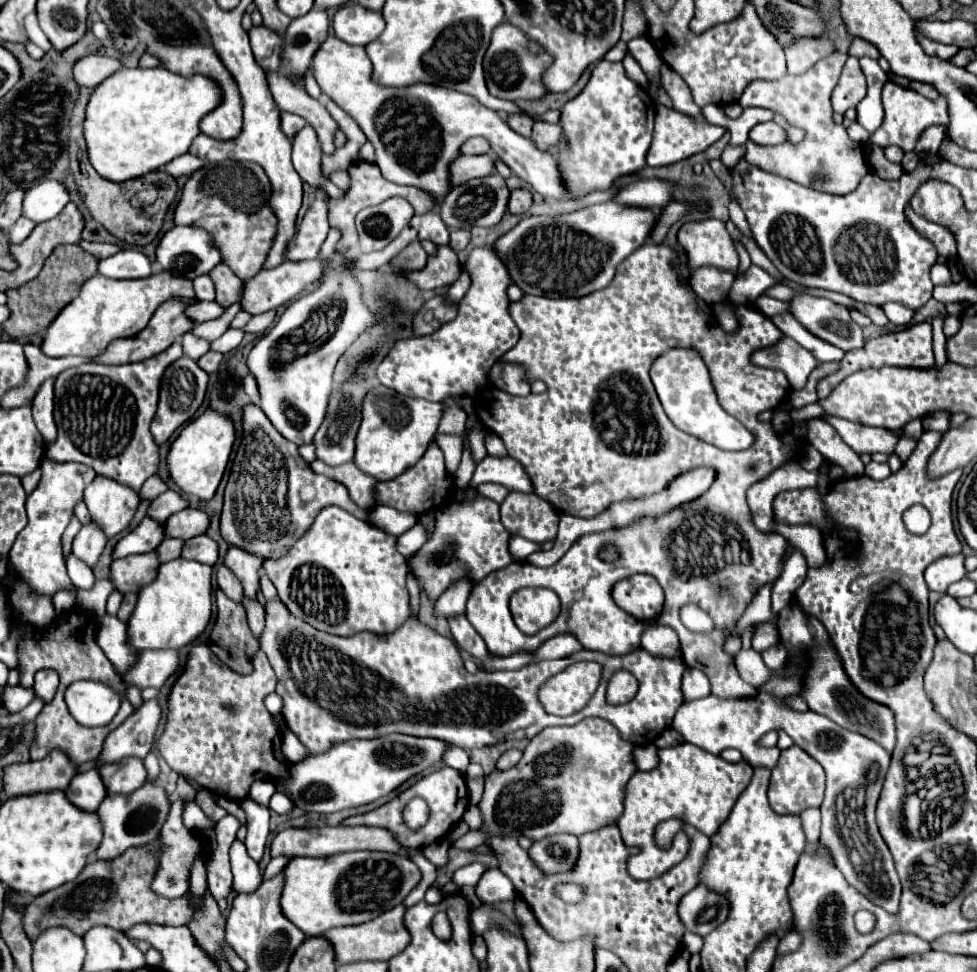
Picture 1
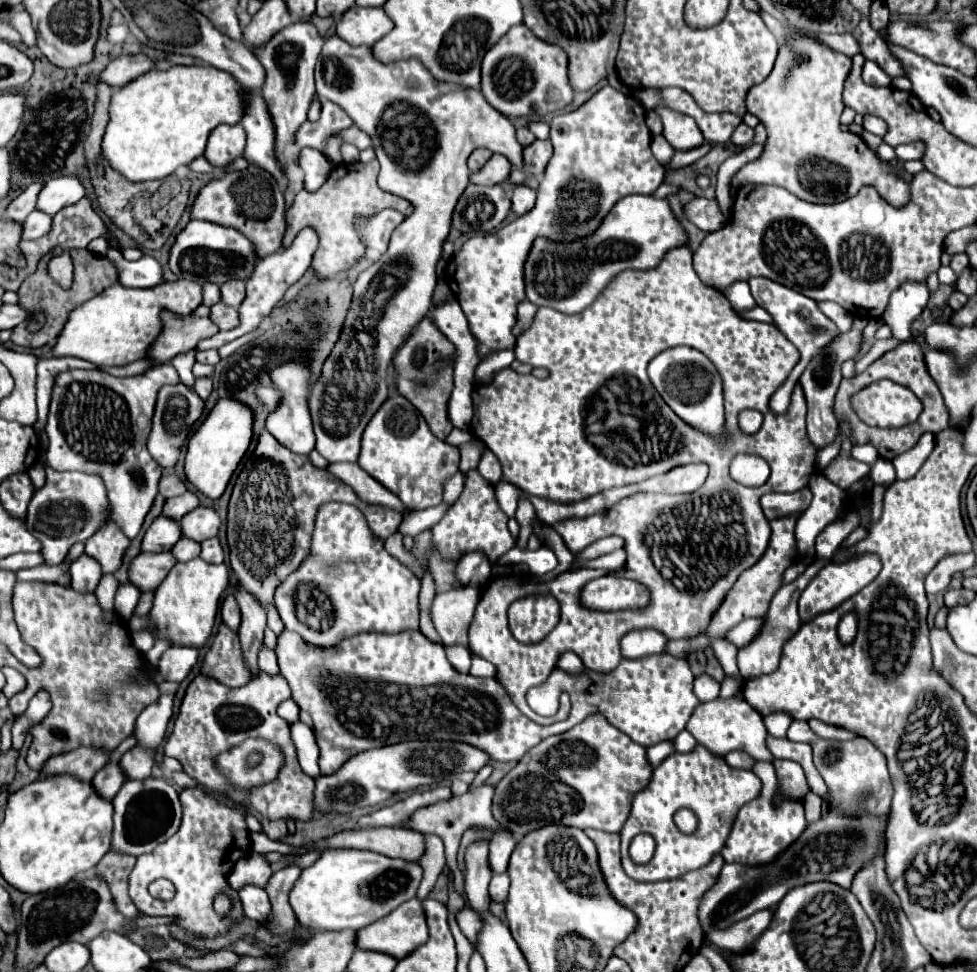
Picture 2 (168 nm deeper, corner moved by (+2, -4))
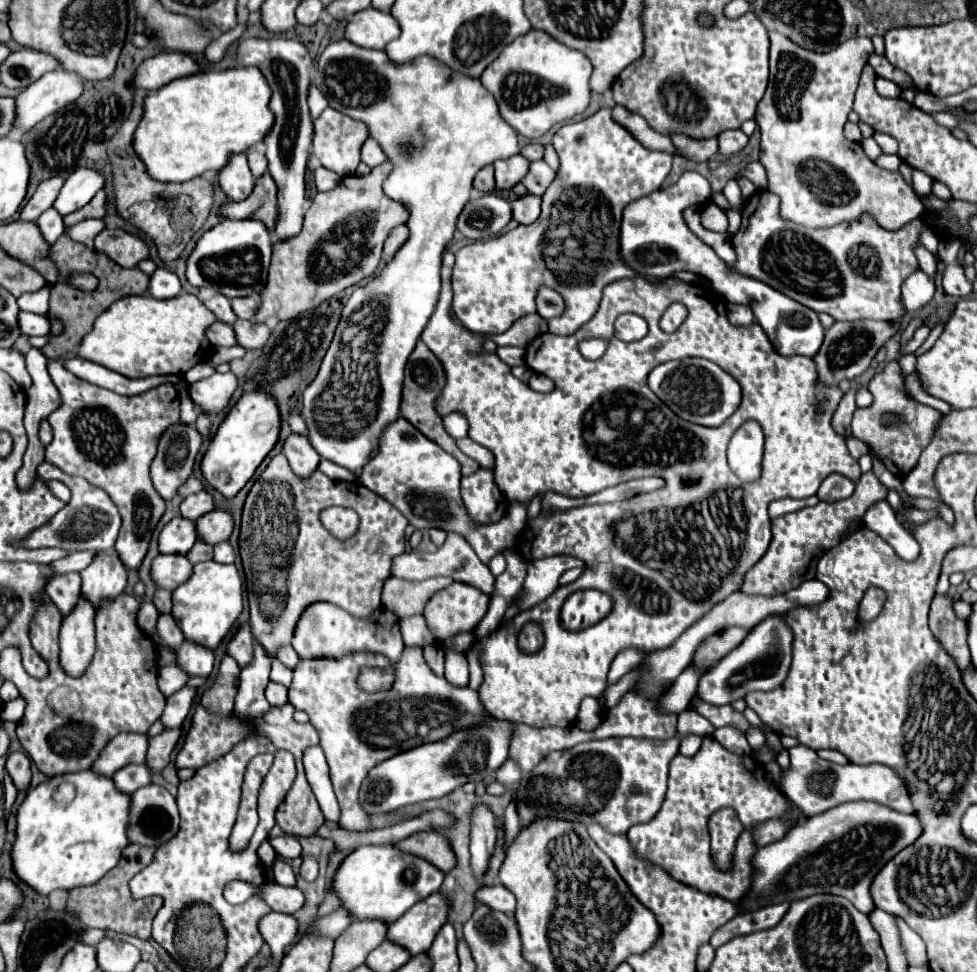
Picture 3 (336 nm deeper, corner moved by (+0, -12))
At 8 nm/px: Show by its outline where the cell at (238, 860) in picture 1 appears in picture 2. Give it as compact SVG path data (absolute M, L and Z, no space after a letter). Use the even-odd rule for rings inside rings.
M257 885L241 887L237 893L239 893L239 901L243 905L243 911L245 911L245 915L249 915L249 919L263 921L267 917L271 903L269 903L269 895L261 887L257 887Z

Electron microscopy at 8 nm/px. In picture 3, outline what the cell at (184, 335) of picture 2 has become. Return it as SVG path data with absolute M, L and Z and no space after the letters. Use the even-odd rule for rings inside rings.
M219 321L207 329L207 339L211 341L211 345L223 345L223 347L237 345L233 327L227 323L219 323Z

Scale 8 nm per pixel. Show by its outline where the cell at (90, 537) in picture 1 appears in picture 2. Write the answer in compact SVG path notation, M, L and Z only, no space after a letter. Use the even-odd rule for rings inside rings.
M81 553L71 563L71 587L79 593L93 593L101 577L103 577L101 565L93 557L87 557L85 553Z

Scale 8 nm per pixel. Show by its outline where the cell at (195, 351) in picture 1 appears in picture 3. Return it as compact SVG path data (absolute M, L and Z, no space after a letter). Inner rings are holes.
M215 373L203 381L189 385L189 395L201 413L217 415L229 405L235 389L237 377L233 373Z

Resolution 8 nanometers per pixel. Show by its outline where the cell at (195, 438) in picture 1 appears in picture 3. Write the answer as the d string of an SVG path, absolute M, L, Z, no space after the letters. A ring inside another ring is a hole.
M257 391L245 393L221 423L217 435L213 437L201 461L205 479L227 499L233 499L253 477L255 469L269 455L269 451L275 447L275 443L279 441L279 431L281 431L281 415L279 415L277 399L271 399L269 395Z

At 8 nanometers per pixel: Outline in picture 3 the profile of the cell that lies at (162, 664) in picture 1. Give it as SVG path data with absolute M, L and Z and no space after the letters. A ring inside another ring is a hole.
M183 641L183 645L177 649L177 659L181 669L189 677L195 677L195 675L209 677L215 663L215 655L211 649L199 647L199 643L191 643L191 641Z

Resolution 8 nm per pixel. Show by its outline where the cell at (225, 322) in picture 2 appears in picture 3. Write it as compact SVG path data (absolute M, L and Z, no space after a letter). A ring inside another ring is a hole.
M237 319L233 329L237 335L237 343L245 349L261 349L271 337L271 329L265 323L251 323L251 321Z

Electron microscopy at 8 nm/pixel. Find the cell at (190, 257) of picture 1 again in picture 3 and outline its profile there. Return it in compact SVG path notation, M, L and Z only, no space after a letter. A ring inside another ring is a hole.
M225 219L207 231L187 261L187 281L195 287L213 287L217 293L235 299L259 295L267 283L271 261L271 233L257 219Z

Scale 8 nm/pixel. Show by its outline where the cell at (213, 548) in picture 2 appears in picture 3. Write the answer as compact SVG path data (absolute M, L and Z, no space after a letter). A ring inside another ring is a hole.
M229 541L215 545L215 561L217 563L233 563L235 561L235 551Z

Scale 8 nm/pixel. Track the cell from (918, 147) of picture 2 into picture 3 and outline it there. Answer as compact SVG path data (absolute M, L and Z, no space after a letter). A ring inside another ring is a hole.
M879 155L875 159L875 163L881 167L881 169L889 169L889 171L897 171L899 165L901 165L901 159L897 155Z

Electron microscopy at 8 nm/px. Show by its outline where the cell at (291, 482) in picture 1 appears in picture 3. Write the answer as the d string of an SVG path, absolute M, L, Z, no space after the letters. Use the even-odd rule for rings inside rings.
M275 455L269 467L261 475L263 481L255 481L253 489L247 495L243 507L243 521L241 521L241 537L239 537L239 553L241 565L245 571L247 583L247 597L251 609L251 631L253 637L267 649L267 655L275 659L275 651L279 647L291 645L291 635L295 633L295 623L299 615L303 615L303 607L309 607L317 601L335 603L337 607L345 609L349 615L359 619L371 615L381 607L381 589L383 583L391 577L391 559L405 551L405 527L409 521L399 513L389 501L379 497L377 493L369 491L359 483L341 483L331 481L321 471L315 471L309 479L299 479L285 455ZM341 505L353 509L361 519L361 543L345 543L335 539L321 523L319 513L325 507Z

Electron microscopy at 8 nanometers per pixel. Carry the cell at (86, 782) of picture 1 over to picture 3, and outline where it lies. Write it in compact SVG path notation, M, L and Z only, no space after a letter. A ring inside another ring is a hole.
M145 763L127 765L119 773L113 775L113 781L115 781L117 789L121 789L125 793L135 793L139 787L145 787L147 783L151 783L151 769Z

